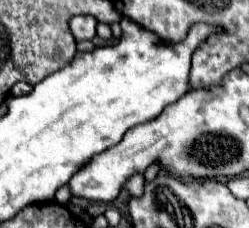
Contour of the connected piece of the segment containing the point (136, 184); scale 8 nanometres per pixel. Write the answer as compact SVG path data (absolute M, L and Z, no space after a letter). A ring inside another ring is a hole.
M134 174L126 180L124 184L124 190L132 196L140 196L142 194L142 186L144 186L144 174Z

